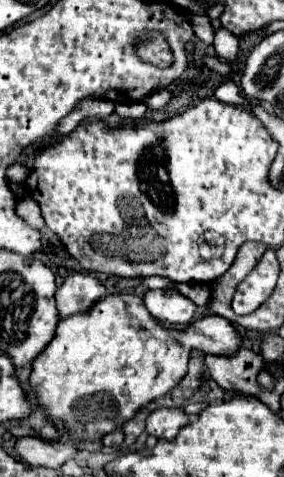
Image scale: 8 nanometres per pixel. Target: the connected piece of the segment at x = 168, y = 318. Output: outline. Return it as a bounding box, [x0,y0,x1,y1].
[144,289,196,325]

